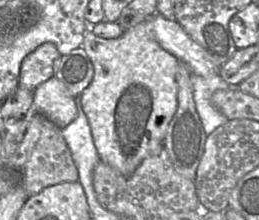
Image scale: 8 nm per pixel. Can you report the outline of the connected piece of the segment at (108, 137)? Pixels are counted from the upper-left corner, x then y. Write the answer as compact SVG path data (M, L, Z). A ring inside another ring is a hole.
M149 19L124 31L124 33L118 38L99 37L92 32L91 25L87 25L82 46L93 64L94 75L89 86L81 94L81 102L85 115L89 121L94 144L101 159L100 161L105 162L115 170L119 171L121 174L129 176L136 170L136 168L145 158L152 155L158 155L164 149L164 138L166 131L178 107L177 70L180 61L174 55L163 49L152 36L150 32Z

